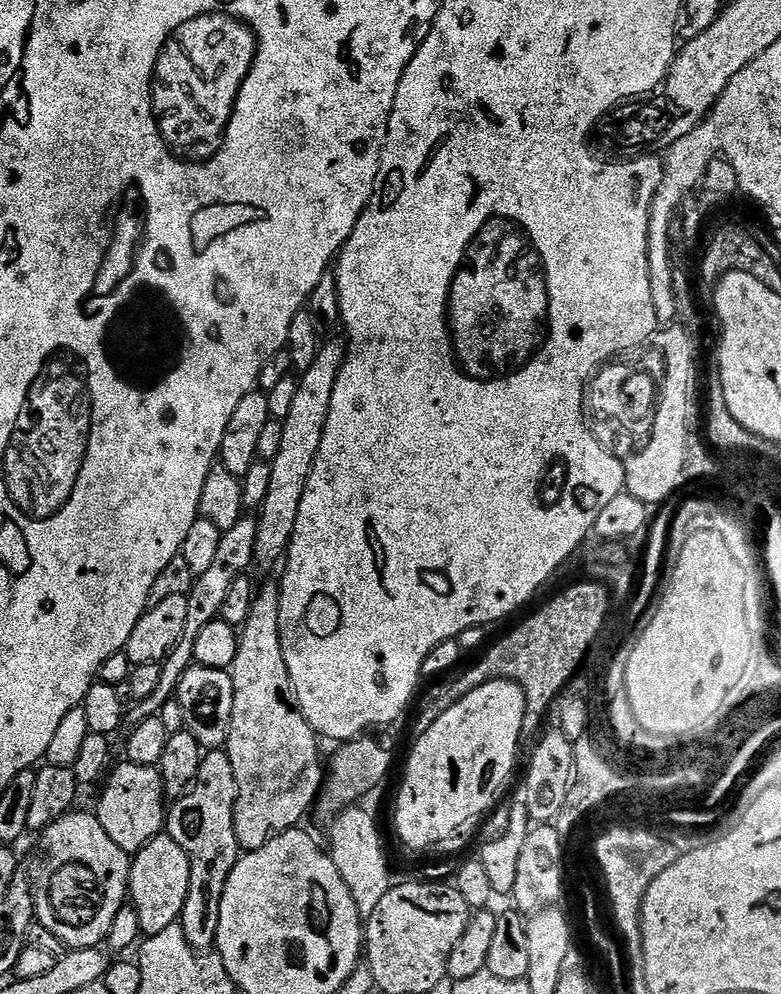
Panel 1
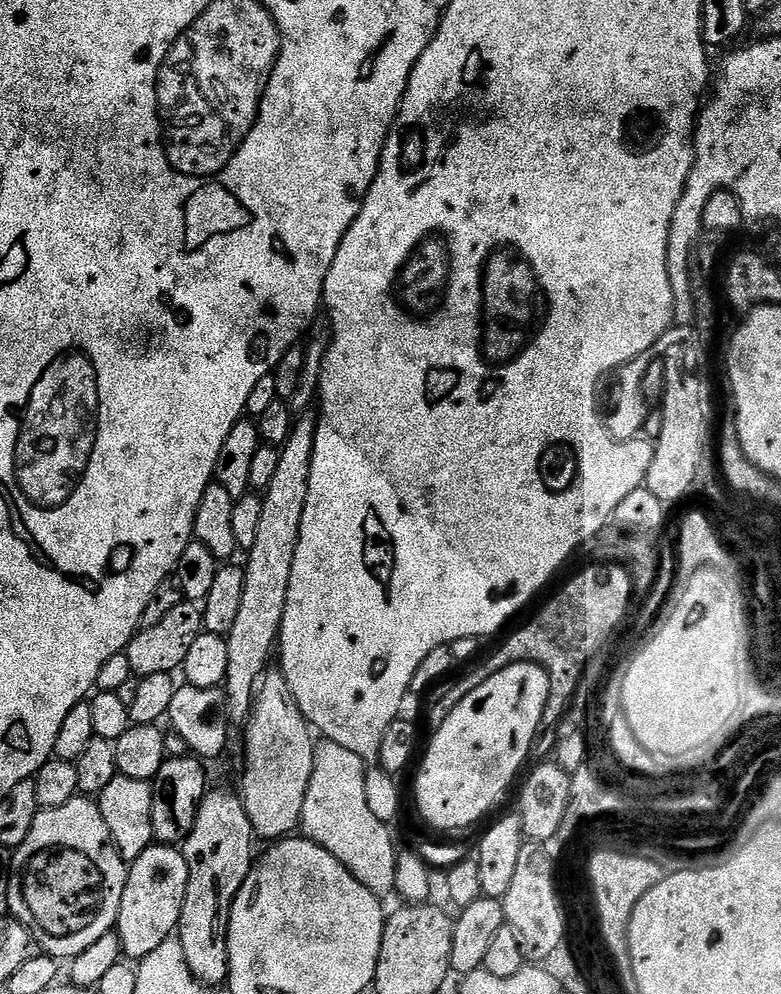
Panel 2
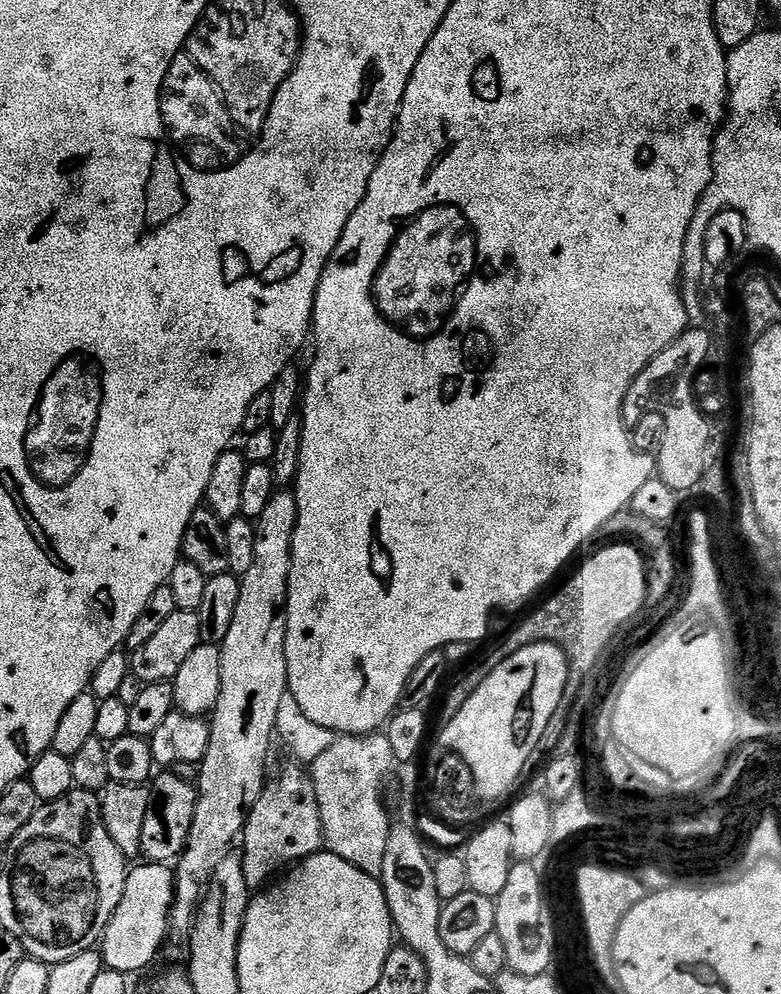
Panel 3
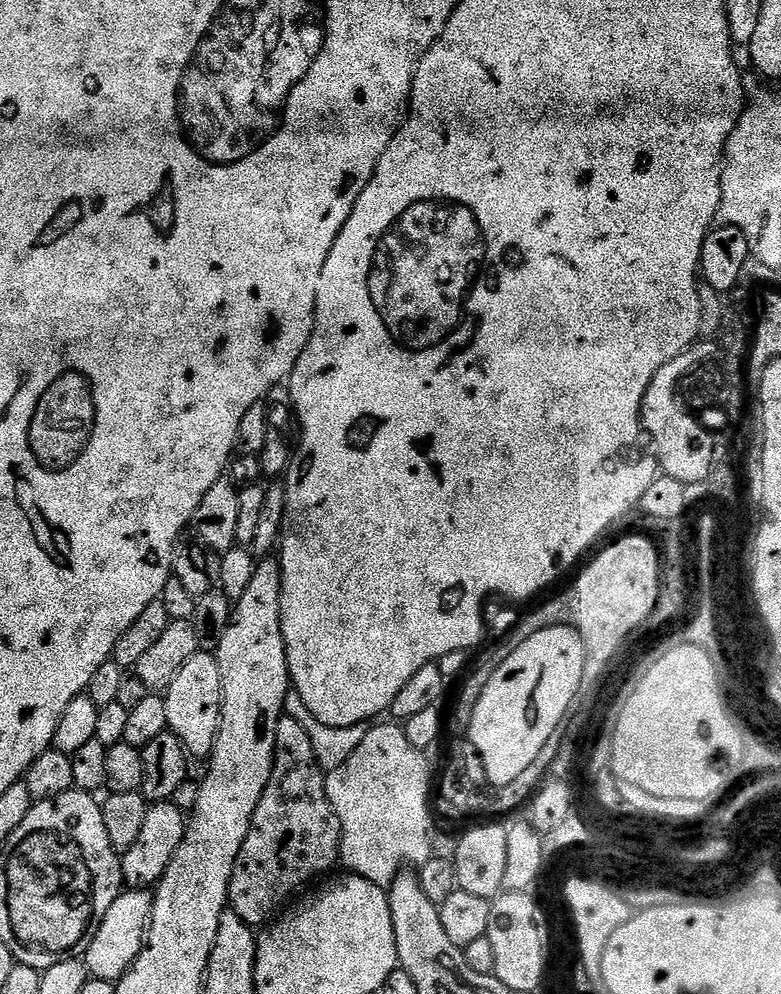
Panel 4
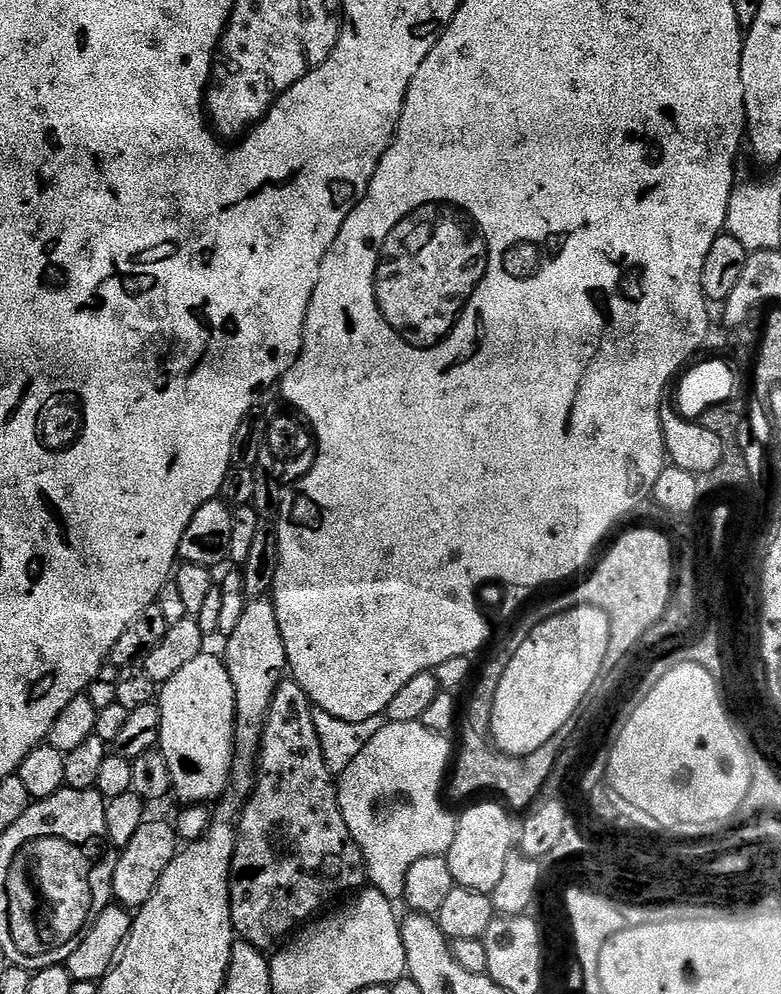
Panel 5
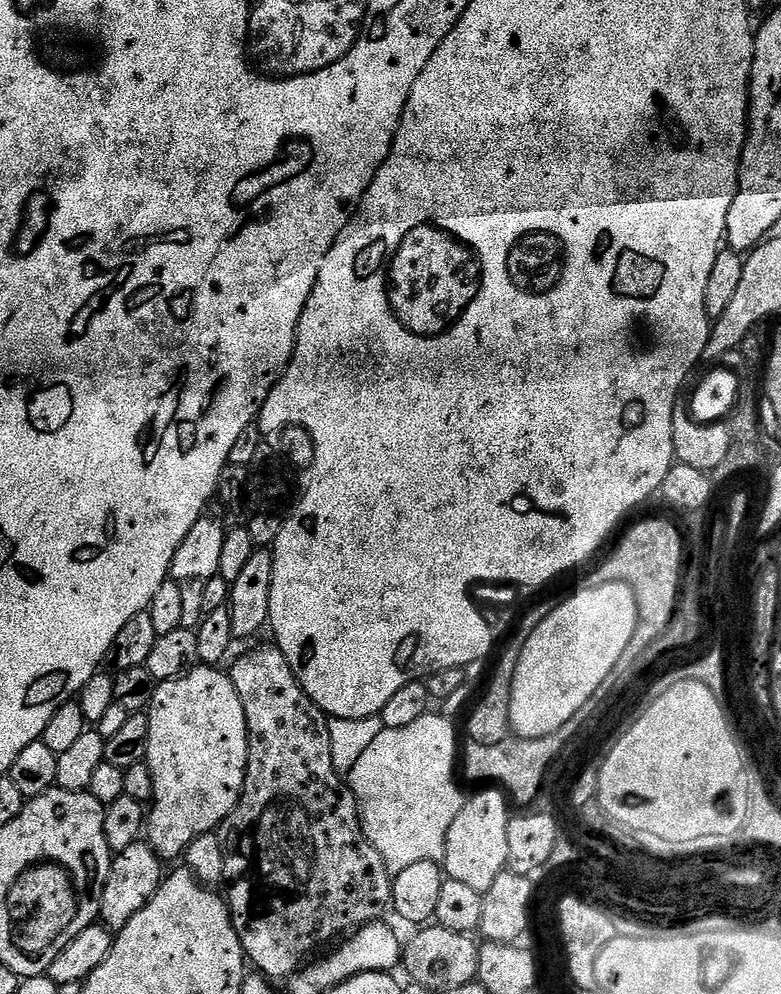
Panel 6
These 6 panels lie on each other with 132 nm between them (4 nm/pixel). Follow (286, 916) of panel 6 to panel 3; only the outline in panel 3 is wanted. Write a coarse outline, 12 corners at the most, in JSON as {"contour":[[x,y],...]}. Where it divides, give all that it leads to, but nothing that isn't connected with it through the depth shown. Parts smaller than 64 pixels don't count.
{"contour":[[309,769],[267,777],[244,823],[248,887],[324,848]]}

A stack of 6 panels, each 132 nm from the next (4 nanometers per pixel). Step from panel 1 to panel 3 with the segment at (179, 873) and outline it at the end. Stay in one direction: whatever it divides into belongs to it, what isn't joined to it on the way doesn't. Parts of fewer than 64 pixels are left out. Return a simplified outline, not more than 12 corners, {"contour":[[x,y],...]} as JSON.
{"contour":[[140,862],[98,951],[125,974],[170,936],[176,874]]}

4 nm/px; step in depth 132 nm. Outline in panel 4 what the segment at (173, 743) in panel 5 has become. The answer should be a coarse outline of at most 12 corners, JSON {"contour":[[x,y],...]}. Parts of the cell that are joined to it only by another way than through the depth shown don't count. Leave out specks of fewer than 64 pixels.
{"contour":[[199,651],[163,693],[168,731],[189,757],[211,757],[222,674]]}

